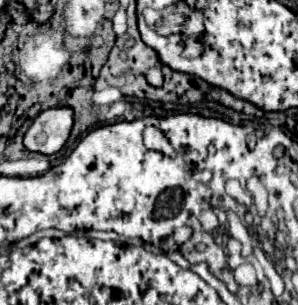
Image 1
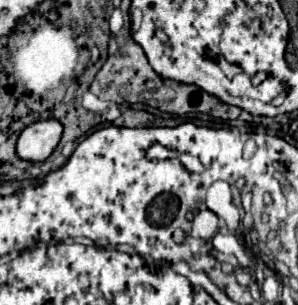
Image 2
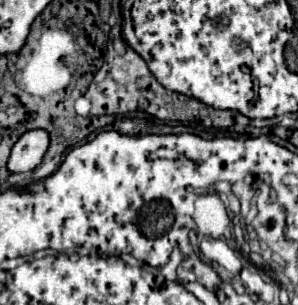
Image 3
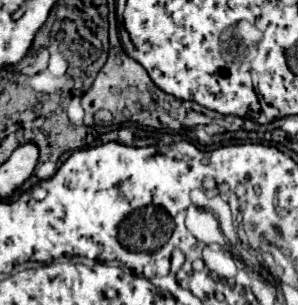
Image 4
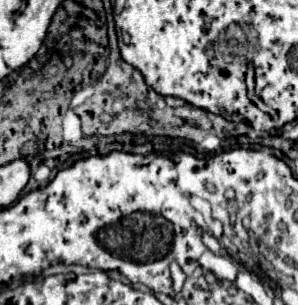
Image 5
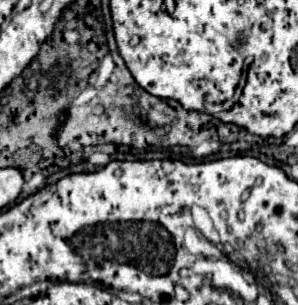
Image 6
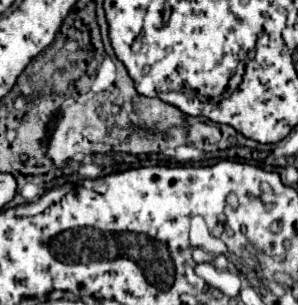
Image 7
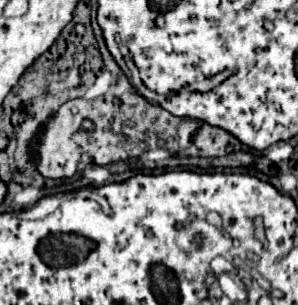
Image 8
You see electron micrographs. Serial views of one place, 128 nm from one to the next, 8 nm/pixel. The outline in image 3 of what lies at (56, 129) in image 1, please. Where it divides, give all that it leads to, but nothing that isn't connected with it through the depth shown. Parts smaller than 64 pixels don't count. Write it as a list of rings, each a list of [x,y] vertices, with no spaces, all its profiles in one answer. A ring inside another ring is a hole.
[[[36,128],[36,130],[24,132],[12,148],[12,154],[8,160],[8,170],[12,174],[32,172],[42,162],[48,146],[50,146],[50,134],[46,130]]]

